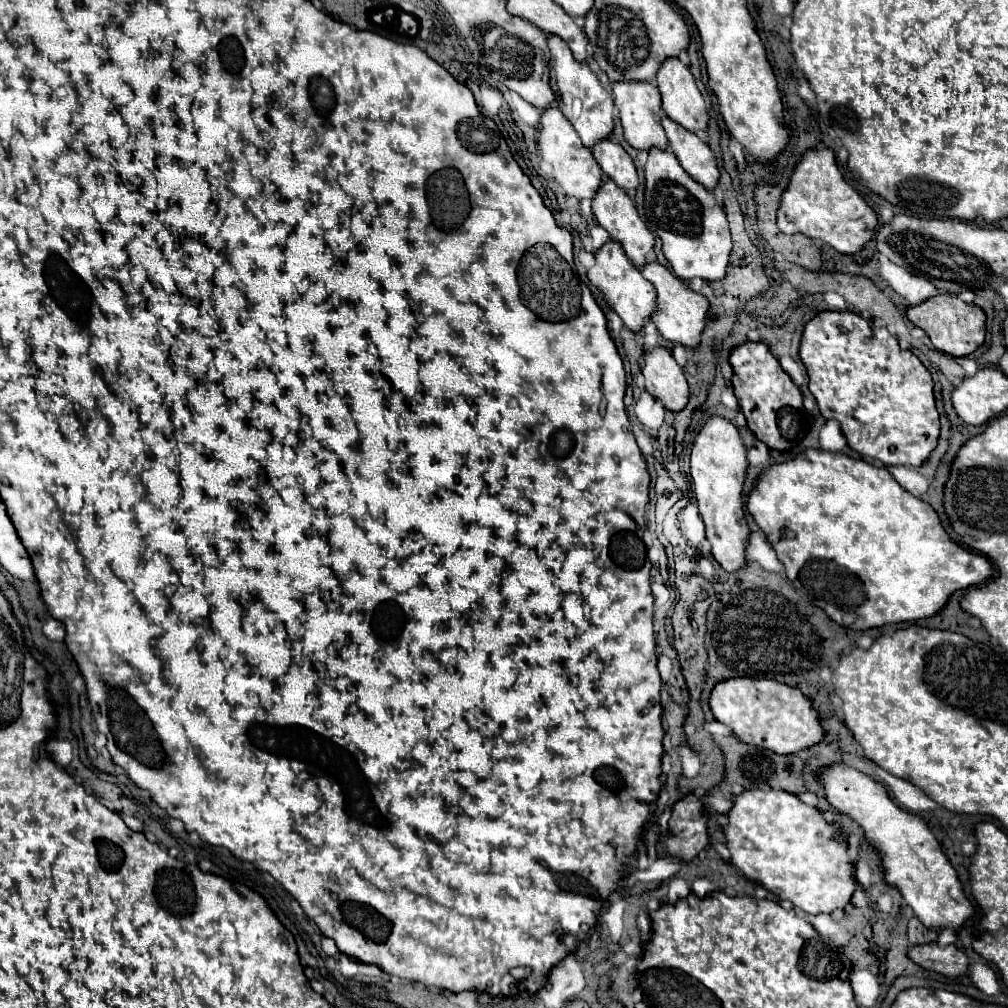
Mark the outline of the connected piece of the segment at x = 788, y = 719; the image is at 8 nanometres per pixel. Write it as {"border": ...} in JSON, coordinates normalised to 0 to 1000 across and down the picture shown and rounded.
{"border":[[[726,673],[722,677],[712,677],[704,688],[704,702],[710,714],[724,720],[728,730],[736,736],[770,748],[790,748],[806,742],[808,738],[813,738],[819,728],[804,692],[800,692],[792,683],[770,675]]]}

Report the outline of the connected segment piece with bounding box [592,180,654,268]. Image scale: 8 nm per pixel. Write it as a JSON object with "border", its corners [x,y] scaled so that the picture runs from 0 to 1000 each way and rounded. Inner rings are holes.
{"border":[[[601,179],[599,185],[595,185],[595,192],[591,192],[591,196],[587,198],[587,208],[589,208],[593,222],[605,232],[607,238],[611,238],[619,246],[619,252],[629,260],[629,264],[637,266],[641,262],[641,252],[649,246],[649,234],[641,226],[641,222],[635,218],[631,204],[625,198],[625,194],[619,192],[619,188],[615,188],[613,185],[607,185],[607,181]]]}

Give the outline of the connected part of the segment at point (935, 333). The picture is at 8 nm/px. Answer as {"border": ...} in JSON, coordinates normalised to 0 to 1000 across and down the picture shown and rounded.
{"border":[[[931,292],[911,304],[905,304],[905,306],[901,306],[901,317],[907,323],[915,325],[923,333],[929,347],[933,347],[940,353],[946,353],[946,355],[964,351],[978,337],[978,312],[976,312],[976,308],[968,302],[954,300],[950,294]]]}

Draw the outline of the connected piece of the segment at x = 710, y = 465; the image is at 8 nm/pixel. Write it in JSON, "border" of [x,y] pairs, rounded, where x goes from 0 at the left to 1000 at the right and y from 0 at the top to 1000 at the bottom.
{"border":[[[704,415],[687,440],[685,470],[692,506],[700,520],[700,534],[706,542],[706,552],[720,567],[730,567],[742,560],[740,538],[746,526],[742,524],[742,518],[738,518],[736,504],[736,482],[740,476],[740,466],[740,444],[730,423],[720,415]]]}

